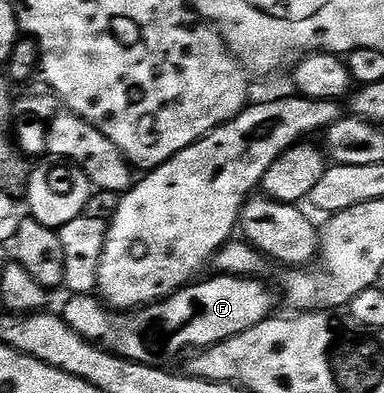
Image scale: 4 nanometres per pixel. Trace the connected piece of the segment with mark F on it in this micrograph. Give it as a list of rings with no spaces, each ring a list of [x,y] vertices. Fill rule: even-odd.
[[[222,272],[214,276],[216,278],[204,277],[194,284],[188,284],[172,294],[170,298],[165,298],[161,302],[153,302],[149,306],[142,307],[138,312],[116,312],[100,301],[95,294],[77,294],[68,297],[65,317],[69,328],[73,328],[77,336],[85,336],[85,340],[102,346],[104,350],[109,350],[112,354],[120,354],[122,358],[141,364],[167,368],[175,364],[171,362],[177,361],[182,354],[191,356],[198,351],[208,350],[211,346],[221,344],[261,324],[276,313],[275,294],[262,282],[264,280],[262,277],[236,278],[233,274]]]

